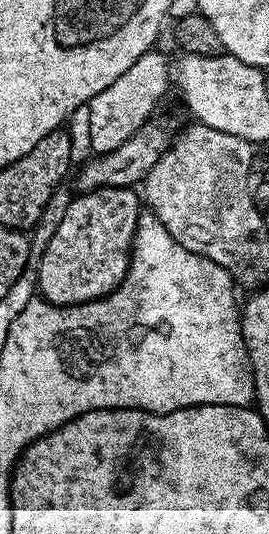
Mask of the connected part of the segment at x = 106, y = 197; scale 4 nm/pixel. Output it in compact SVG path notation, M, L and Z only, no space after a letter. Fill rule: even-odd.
M109 187L75 196L41 256L38 293L42 298L54 306L79 306L116 290L131 265L131 241L140 213L140 195L131 188Z

